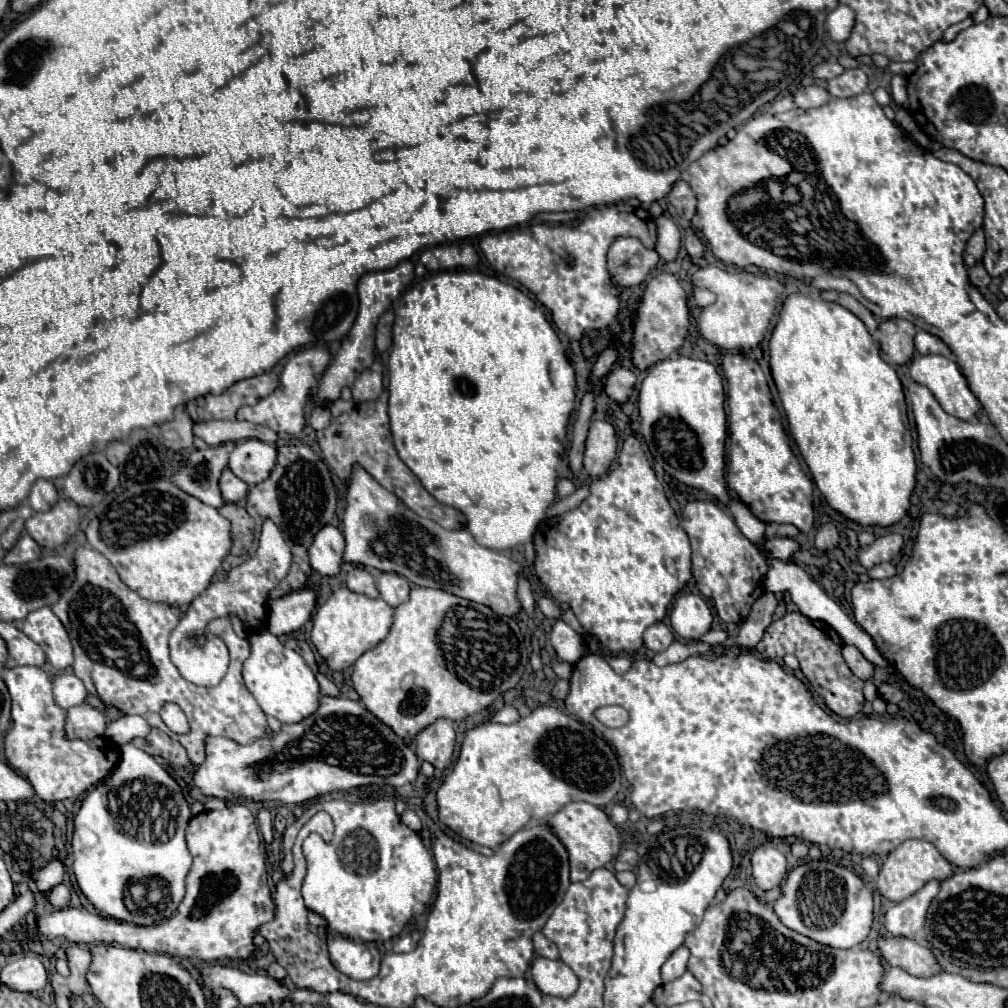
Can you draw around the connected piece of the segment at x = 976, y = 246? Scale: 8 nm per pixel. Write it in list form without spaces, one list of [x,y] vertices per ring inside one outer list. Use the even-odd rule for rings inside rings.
[[[978,229],[978,231],[968,239],[968,245],[966,245],[966,251],[964,251],[964,263],[966,263],[966,267],[972,267],[972,265],[976,265],[978,261],[982,261],[984,249],[986,249],[986,245],[984,245],[984,231]]]

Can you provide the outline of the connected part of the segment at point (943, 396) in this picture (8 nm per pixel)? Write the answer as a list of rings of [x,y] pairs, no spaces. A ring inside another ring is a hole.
[[[918,355],[910,365],[910,375],[916,383],[932,391],[946,413],[962,421],[970,421],[980,409],[964,373],[952,359],[942,355]]]

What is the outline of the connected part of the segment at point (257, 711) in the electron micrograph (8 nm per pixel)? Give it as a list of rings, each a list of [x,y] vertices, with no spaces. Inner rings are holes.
[[[76,547],[72,551],[72,561],[76,563],[74,583],[62,593],[60,601],[52,605],[52,611],[72,639],[74,673],[84,679],[84,685],[86,681],[92,681],[94,691],[106,705],[112,705],[126,715],[142,715],[152,727],[158,727],[176,739],[188,751],[192,763],[198,765],[204,761],[204,743],[208,735],[226,737],[240,745],[254,743],[266,735],[266,715],[242,681],[242,663],[250,655],[250,643],[234,633],[230,619],[214,619],[208,625],[208,631],[218,635],[230,651],[228,673],[216,687],[198,687],[180,677],[168,655],[168,637],[180,619],[178,609],[142,599],[120,581],[110,561],[90,547]],[[164,703],[176,703],[184,711],[190,733],[176,735],[166,729],[160,719]]]

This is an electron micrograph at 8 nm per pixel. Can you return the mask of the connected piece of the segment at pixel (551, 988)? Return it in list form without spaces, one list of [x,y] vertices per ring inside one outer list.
[[[536,957],[532,963],[532,979],[536,987],[554,997],[570,997],[578,987],[576,973],[564,961],[552,961],[544,957]]]

